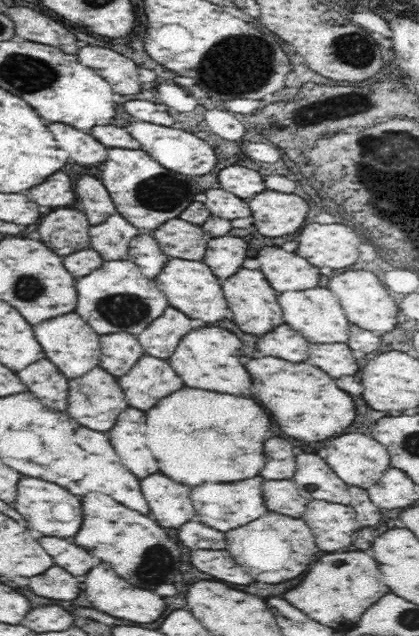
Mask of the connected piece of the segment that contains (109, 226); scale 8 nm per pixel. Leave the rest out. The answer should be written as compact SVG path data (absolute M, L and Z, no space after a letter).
M114 213L104 223L90 227L90 249L96 249L104 261L128 261L130 243L138 235L138 227Z

